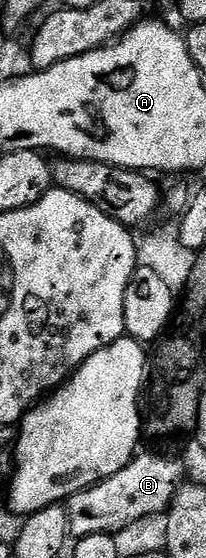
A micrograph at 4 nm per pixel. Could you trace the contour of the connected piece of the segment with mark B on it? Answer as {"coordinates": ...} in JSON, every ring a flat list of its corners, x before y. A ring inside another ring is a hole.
{"coordinates":[[139,453,134,461,120,468,116,476,108,476,104,481,69,498,65,507,70,538,77,540,93,534,116,535,141,517,165,515,183,482,182,466,176,459,165,458,162,454]]}

